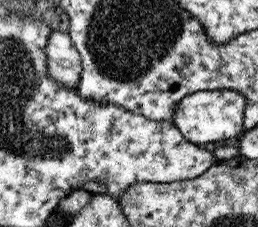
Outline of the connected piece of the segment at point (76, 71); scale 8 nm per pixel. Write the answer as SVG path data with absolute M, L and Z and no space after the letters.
M51 32L46 45L48 74L64 86L75 88L81 79L80 53L68 33Z

